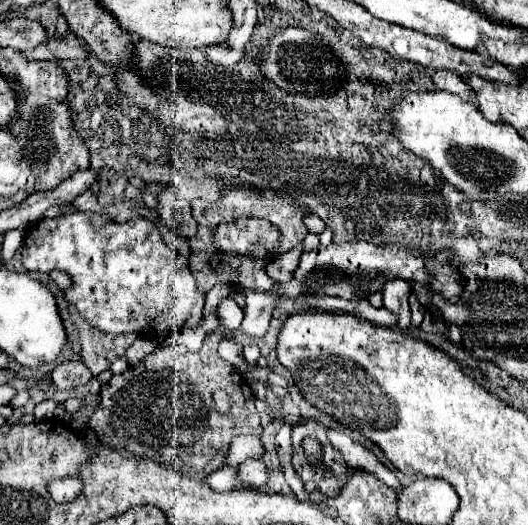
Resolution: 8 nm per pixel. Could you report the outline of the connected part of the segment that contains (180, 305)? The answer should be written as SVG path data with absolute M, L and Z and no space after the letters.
M74 212L60 218L42 218L26 232L22 246L22 264L26 270L52 272L62 270L72 276L72 286L64 290L64 296L78 312L90 322L90 326L110 334L156 334L170 332L174 328L196 326L202 320L204 294L198 292L194 278L188 270L188 258L172 252L162 240L158 228L146 220L130 220L116 224L98 212Z

